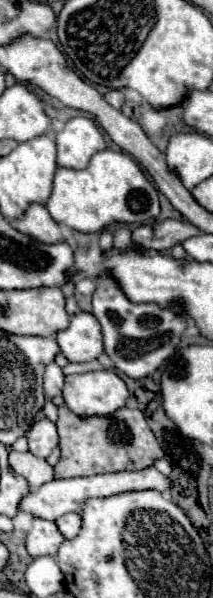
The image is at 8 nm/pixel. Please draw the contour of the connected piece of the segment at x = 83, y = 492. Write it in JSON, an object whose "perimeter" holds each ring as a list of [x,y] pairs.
{"perimeter":[[[154,467],[142,469],[142,471],[124,471],[124,473],[104,473],[104,475],[90,475],[90,477],[72,477],[72,479],[52,479],[38,489],[32,489],[26,497],[20,499],[18,509],[24,513],[30,513],[40,519],[50,519],[56,521],[58,517],[66,513],[80,513],[84,507],[84,501],[88,497],[108,497],[132,489],[158,489],[158,491],[168,491],[170,489],[170,479],[162,477]]]}

